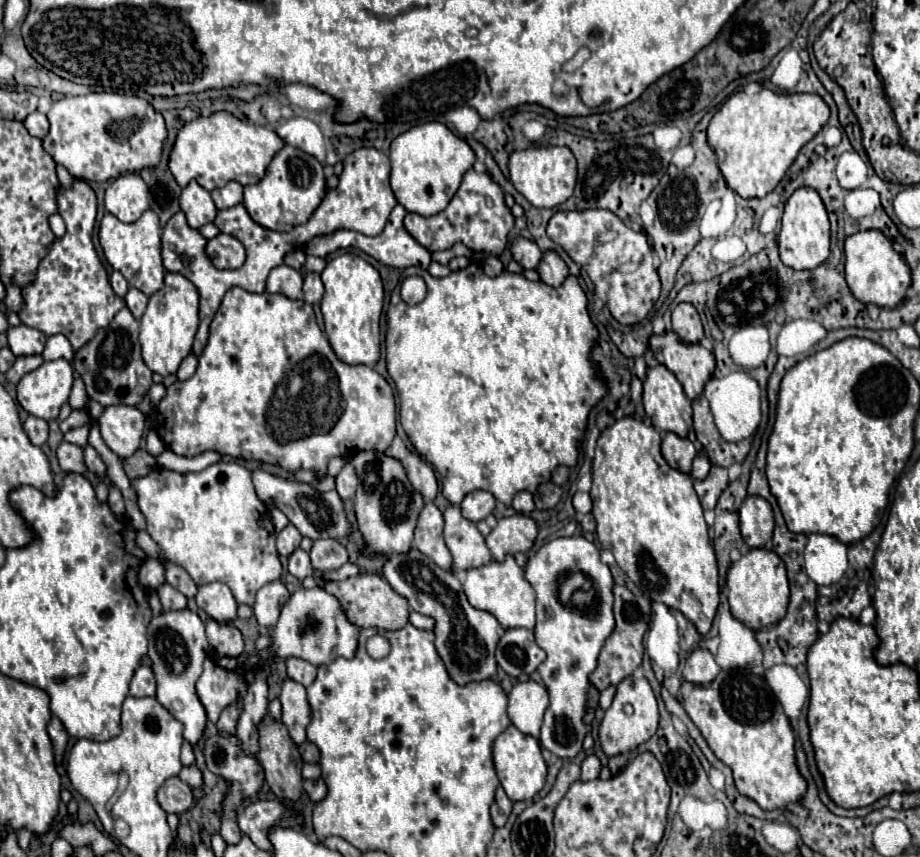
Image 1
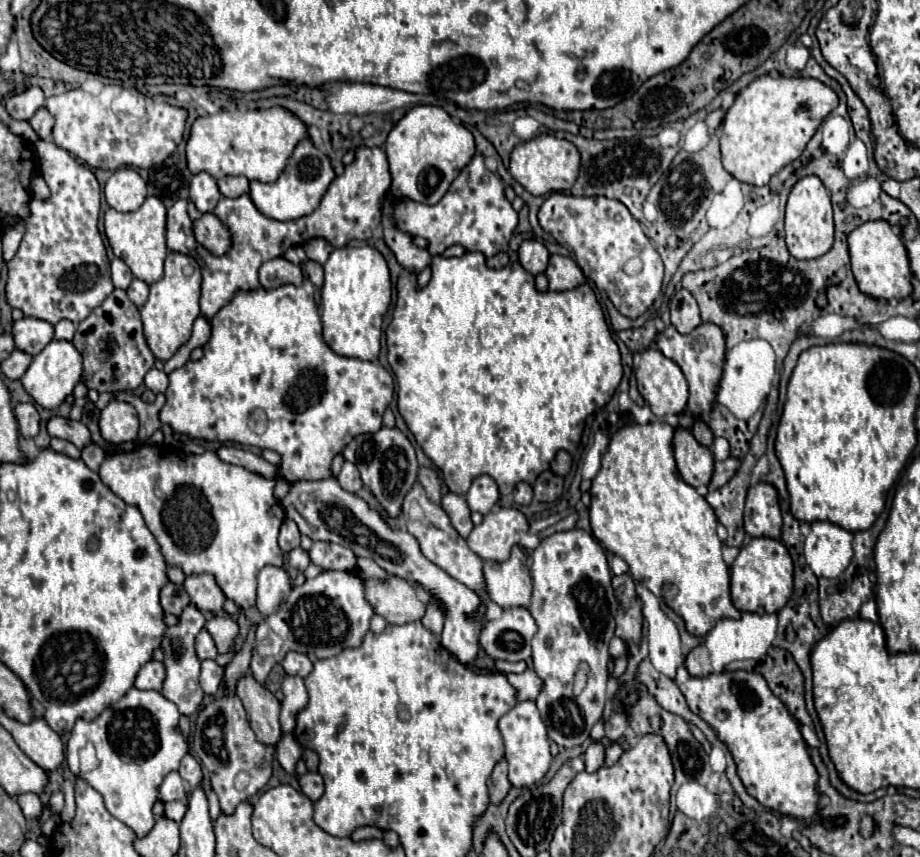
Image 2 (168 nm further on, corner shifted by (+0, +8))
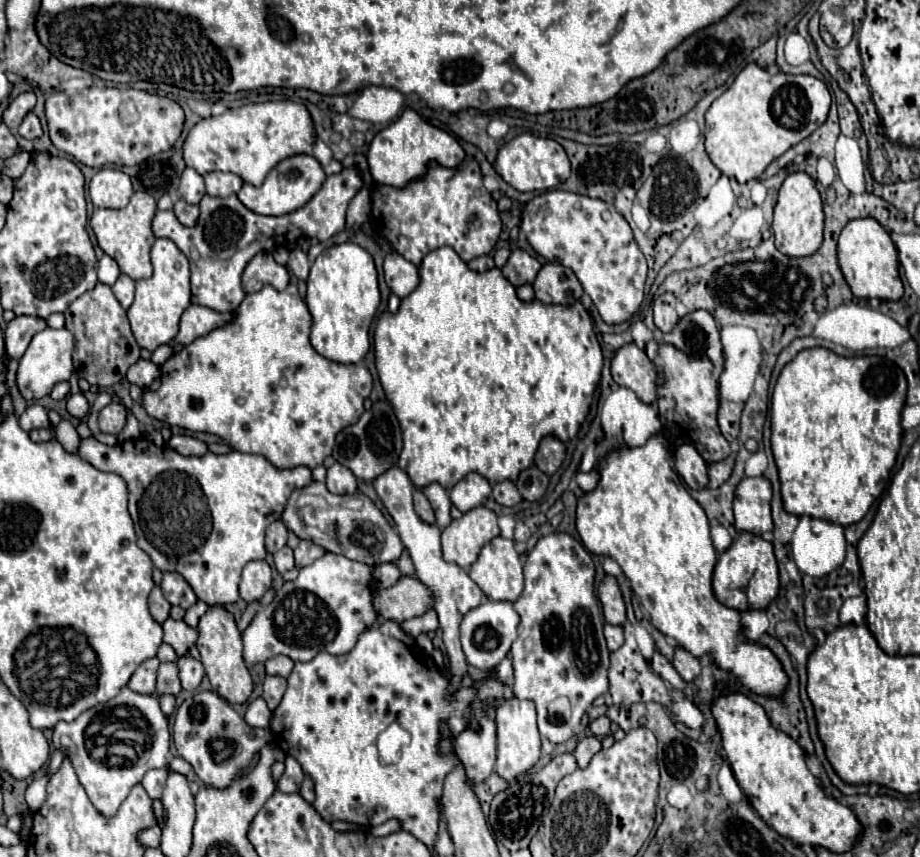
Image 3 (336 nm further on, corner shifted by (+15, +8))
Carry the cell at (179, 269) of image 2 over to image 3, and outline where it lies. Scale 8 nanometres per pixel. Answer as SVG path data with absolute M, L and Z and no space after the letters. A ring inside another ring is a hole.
M157 239L151 249L153 275L135 281L135 301L127 309L131 331L139 347L155 351L163 343L171 343L179 331L179 317L189 307L189 261L169 239Z

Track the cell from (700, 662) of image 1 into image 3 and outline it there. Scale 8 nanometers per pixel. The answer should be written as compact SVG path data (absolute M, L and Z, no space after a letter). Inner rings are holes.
M677 647L675 649L675 657L673 657L673 667L677 669L677 673L687 681L691 683L699 673L701 673L701 663L695 655L691 655L687 649L683 647Z

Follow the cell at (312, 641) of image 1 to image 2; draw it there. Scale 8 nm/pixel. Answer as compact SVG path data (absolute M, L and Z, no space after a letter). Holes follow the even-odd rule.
M322 571L314 579L306 579L304 585L294 587L282 609L258 623L250 671L264 683L272 667L280 663L288 651L298 651L318 661L334 657L348 647L360 647L372 615L374 609L364 595L364 579L360 575L354 571Z

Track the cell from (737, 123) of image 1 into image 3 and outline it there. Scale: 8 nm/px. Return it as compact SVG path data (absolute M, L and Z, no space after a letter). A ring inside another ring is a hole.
M749 63L705 115L707 155L723 175L737 183L757 179L771 161L809 137L827 119L829 105L831 95L823 81L787 73L771 77L759 65Z

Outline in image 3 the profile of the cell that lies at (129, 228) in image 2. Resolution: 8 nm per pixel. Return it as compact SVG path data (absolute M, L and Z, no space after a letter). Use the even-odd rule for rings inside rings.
M133 193L129 205L125 209L95 209L91 215L91 229L97 237L99 247L117 261L121 273L129 275L131 279L143 279L149 277L153 267L151 267L151 247L155 243L153 231L151 231L151 219L157 211L157 203L149 193Z

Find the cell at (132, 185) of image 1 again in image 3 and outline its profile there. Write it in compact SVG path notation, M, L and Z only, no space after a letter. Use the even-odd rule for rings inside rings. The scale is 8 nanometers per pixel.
M101 169L89 183L89 197L95 207L123 209L131 195L131 179L119 169Z

